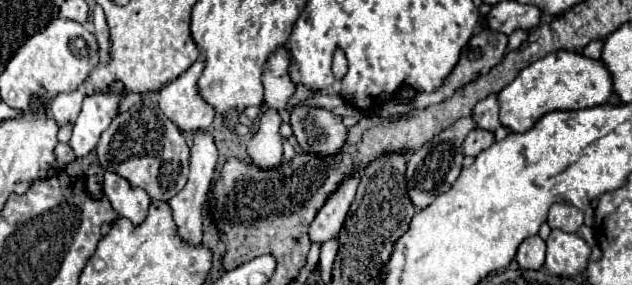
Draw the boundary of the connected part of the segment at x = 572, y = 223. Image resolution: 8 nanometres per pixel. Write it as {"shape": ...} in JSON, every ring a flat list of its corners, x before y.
{"shape":[[555,203,549,209,547,223,553,229,563,229,567,233,577,233,577,229,583,225,583,213,573,205]]}

